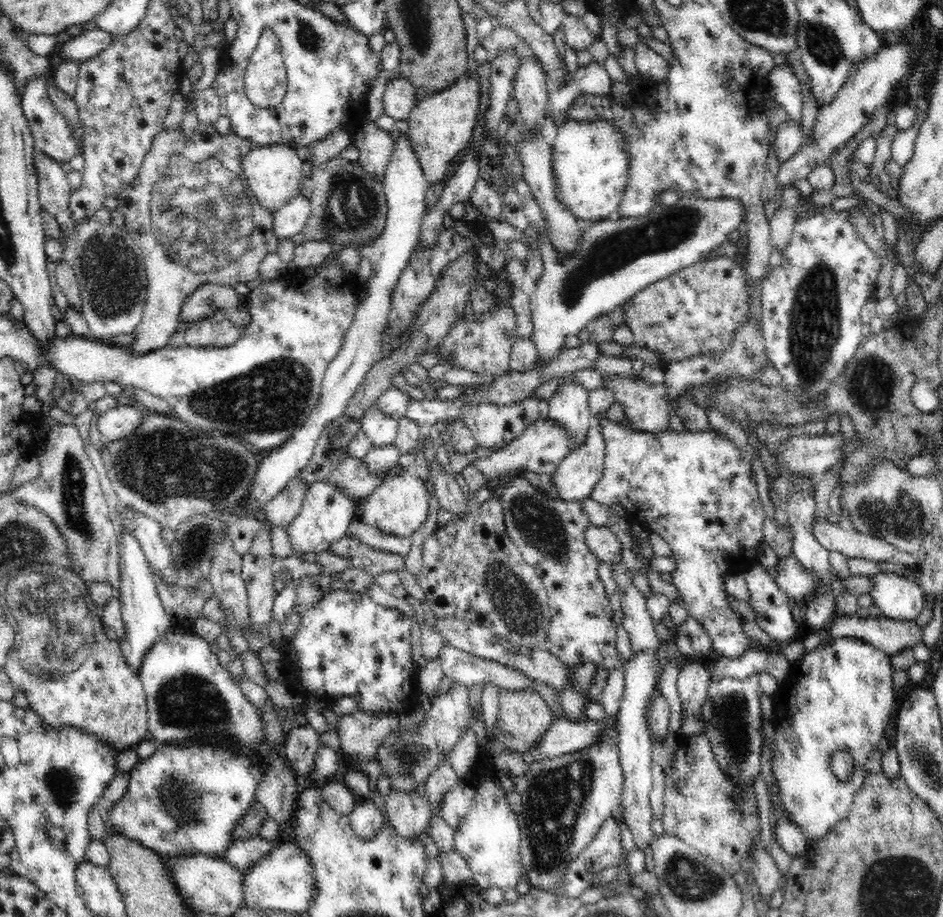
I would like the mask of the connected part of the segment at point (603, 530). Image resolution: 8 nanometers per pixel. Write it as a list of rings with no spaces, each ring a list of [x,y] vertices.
[[[608,525],[590,526],[585,531],[585,540],[590,551],[598,557],[601,562],[614,564],[622,560],[622,544],[620,540],[610,532]]]

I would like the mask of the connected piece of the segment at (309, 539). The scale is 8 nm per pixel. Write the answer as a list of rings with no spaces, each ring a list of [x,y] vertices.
[[[330,481],[314,482],[309,486],[300,512],[287,528],[294,554],[301,557],[301,554],[307,552],[329,552],[330,543],[347,536],[347,528],[355,515],[356,499],[350,497],[346,491],[340,491]]]

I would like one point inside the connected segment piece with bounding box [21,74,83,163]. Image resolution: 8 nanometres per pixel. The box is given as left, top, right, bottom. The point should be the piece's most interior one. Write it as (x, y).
(52, 135)

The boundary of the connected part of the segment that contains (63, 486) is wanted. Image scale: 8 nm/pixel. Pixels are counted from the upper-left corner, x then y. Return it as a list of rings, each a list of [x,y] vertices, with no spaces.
[[[74,423],[58,424],[47,436],[40,476],[18,488],[10,488],[9,494],[14,500],[36,507],[51,518],[66,541],[71,570],[82,582],[88,585],[107,582],[116,595],[120,588],[119,543],[98,472],[86,455],[83,437]]]

